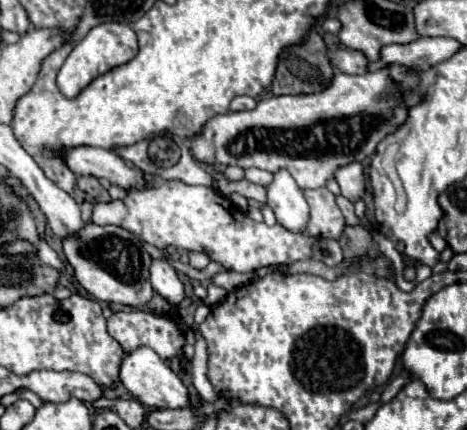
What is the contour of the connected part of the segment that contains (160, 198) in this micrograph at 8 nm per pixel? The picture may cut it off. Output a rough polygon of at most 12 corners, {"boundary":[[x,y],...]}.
{"boundary":[[165,181],[95,203],[161,251],[240,273],[309,259],[315,241],[252,220],[213,187]]}

